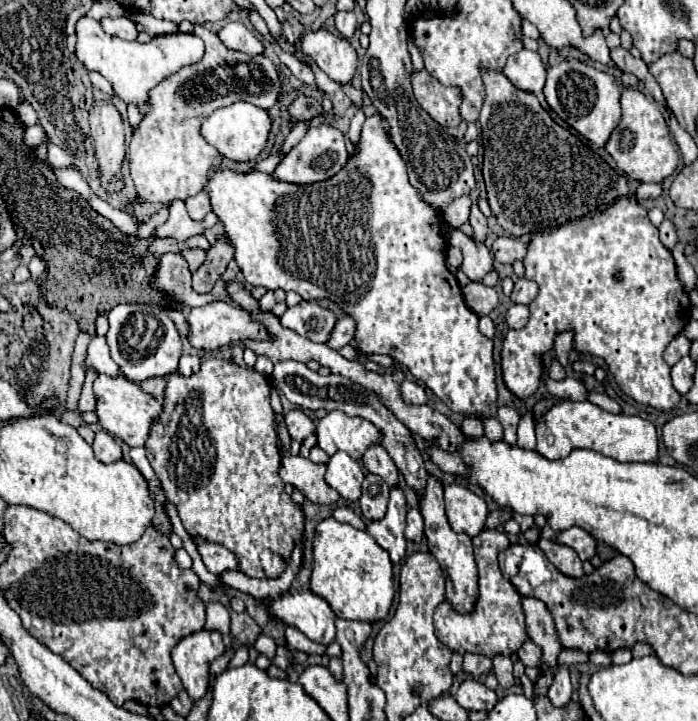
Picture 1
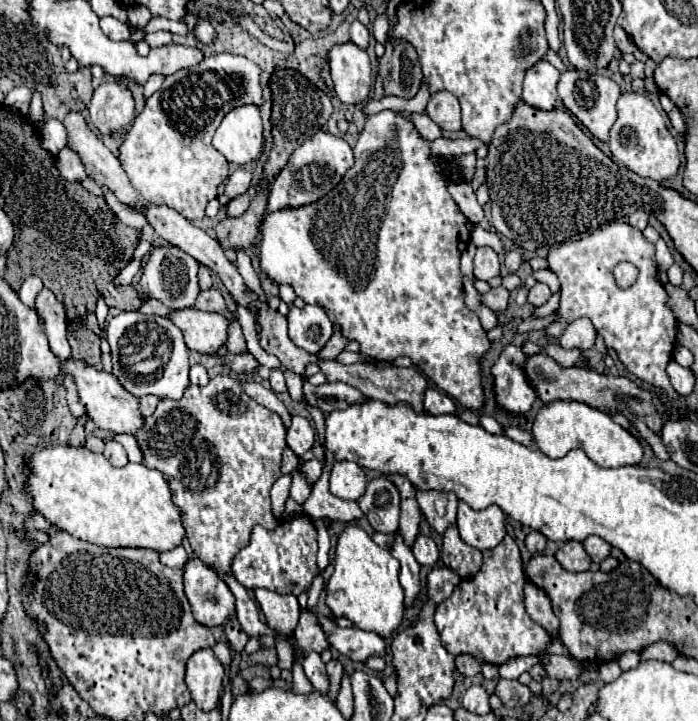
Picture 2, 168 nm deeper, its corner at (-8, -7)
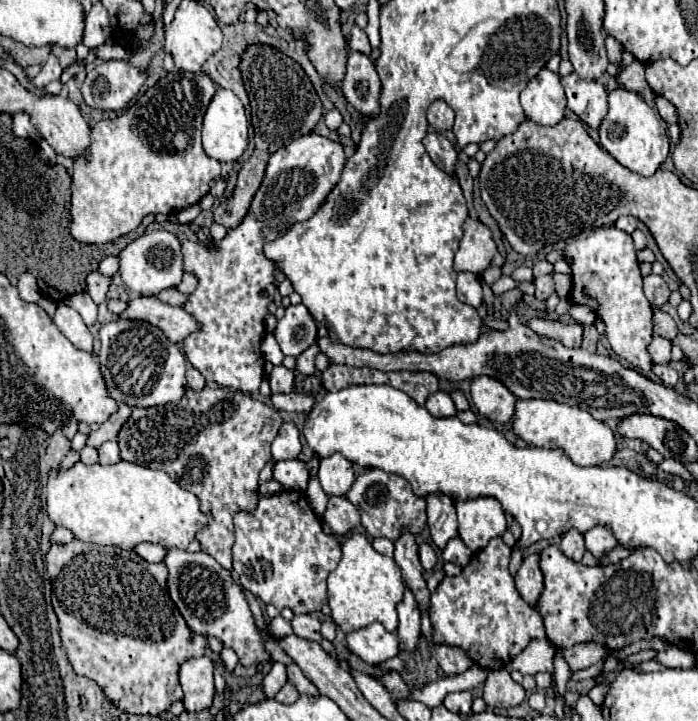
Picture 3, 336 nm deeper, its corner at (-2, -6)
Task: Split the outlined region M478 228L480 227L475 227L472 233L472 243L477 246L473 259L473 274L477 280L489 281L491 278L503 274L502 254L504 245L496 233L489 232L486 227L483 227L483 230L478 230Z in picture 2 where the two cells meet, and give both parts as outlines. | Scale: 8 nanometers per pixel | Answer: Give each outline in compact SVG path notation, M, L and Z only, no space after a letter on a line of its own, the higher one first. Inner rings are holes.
M475 227L472 233L472 243L477 247L489 247L502 256L504 245L502 240L498 238L496 233L489 232L486 227L483 230L478 230L480 227Z
M477 247L473 259L473 274L477 280L483 281L502 275L502 256L492 248Z

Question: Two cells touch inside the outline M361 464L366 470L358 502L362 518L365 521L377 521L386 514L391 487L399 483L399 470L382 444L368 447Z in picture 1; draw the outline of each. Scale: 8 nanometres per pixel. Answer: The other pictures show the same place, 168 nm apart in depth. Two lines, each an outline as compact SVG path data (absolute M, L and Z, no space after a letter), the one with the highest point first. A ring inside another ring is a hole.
M382 444L368 447L368 450L362 456L361 464L366 472L378 475L381 479L384 479L390 488L399 483L399 470L396 468L392 457L382 447Z
M366 472L361 486L359 507L365 521L384 518L391 488L378 475Z

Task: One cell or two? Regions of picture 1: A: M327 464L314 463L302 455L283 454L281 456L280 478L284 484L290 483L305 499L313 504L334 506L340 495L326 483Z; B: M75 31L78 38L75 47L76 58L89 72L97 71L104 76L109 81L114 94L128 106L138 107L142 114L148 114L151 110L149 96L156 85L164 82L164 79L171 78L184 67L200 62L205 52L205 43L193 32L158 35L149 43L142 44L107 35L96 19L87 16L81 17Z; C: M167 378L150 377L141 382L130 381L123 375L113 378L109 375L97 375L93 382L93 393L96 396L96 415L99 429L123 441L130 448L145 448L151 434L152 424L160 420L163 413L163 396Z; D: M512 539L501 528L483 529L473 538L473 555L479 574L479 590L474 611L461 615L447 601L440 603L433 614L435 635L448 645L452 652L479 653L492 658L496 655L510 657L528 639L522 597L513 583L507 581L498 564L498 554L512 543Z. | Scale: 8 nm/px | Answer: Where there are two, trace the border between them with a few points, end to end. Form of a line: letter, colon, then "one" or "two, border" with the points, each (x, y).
A: one
B: one
C: two, border (140, 382), (139, 385), (144, 390), (156, 397), (162, 398)
D: one

